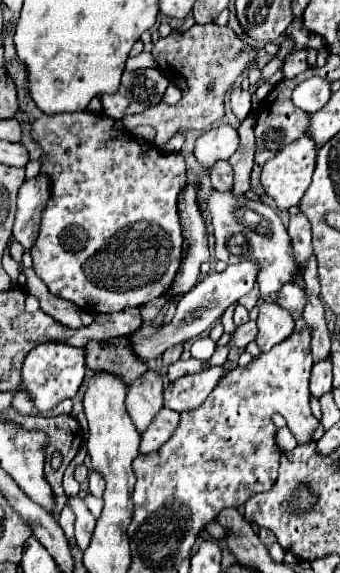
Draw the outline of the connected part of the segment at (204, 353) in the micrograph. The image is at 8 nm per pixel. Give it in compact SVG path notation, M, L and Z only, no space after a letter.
M201 336L201 338L197 338L195 342L193 342L193 346L191 346L191 356L195 358L199 358L199 360L209 360L211 356L213 356L213 352L215 352L215 342L213 340L209 340L207 336Z

